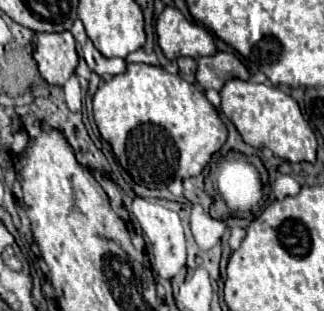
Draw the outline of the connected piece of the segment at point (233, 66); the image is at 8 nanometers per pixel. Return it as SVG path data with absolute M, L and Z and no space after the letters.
M218 52L214 56L198 58L196 78L204 90L208 90L208 88L222 90L222 86L228 80L232 80L232 78L248 80L250 74L248 74L246 66L232 52Z

